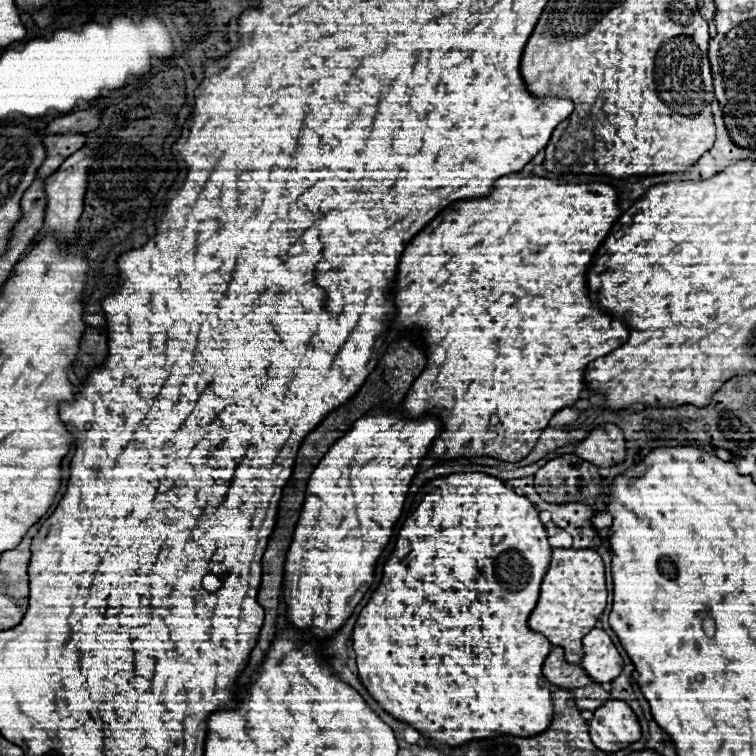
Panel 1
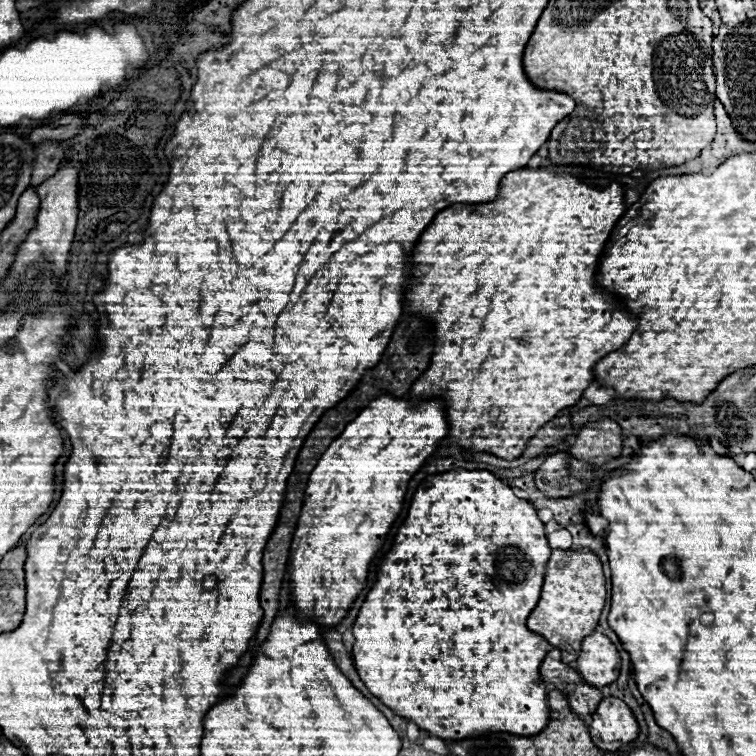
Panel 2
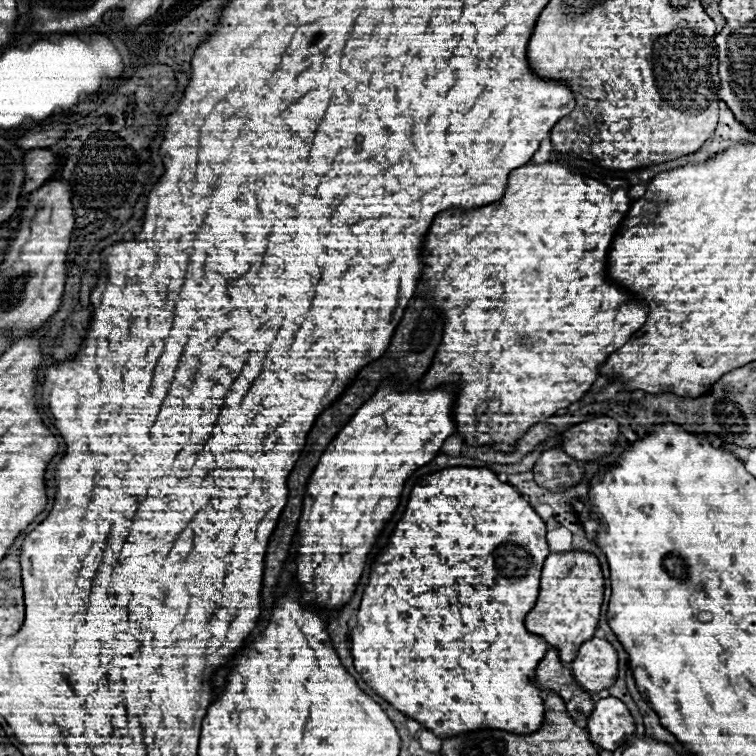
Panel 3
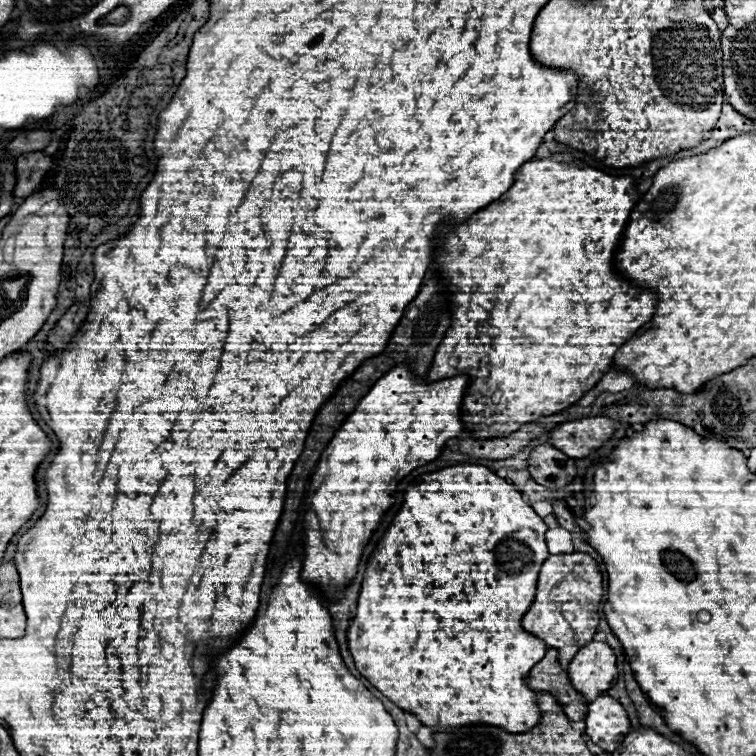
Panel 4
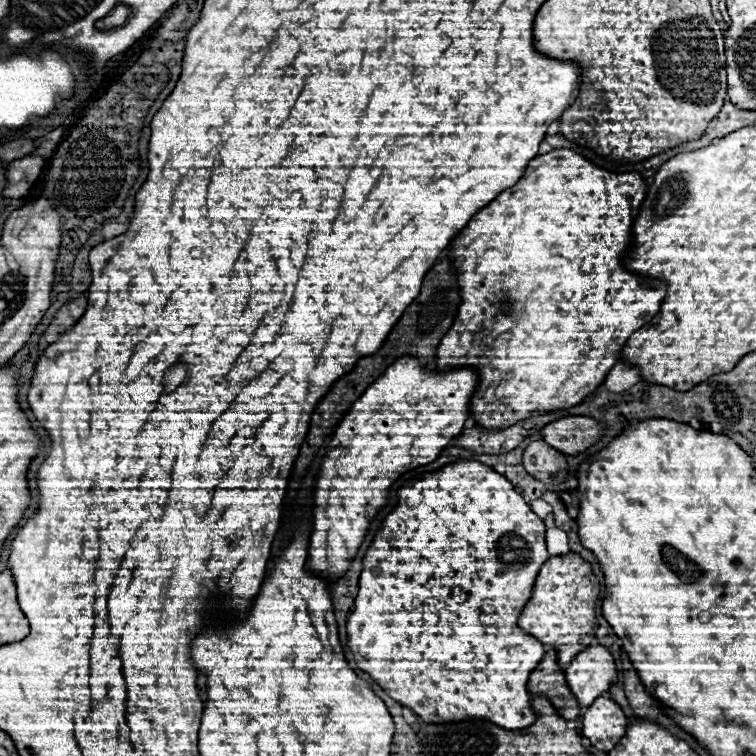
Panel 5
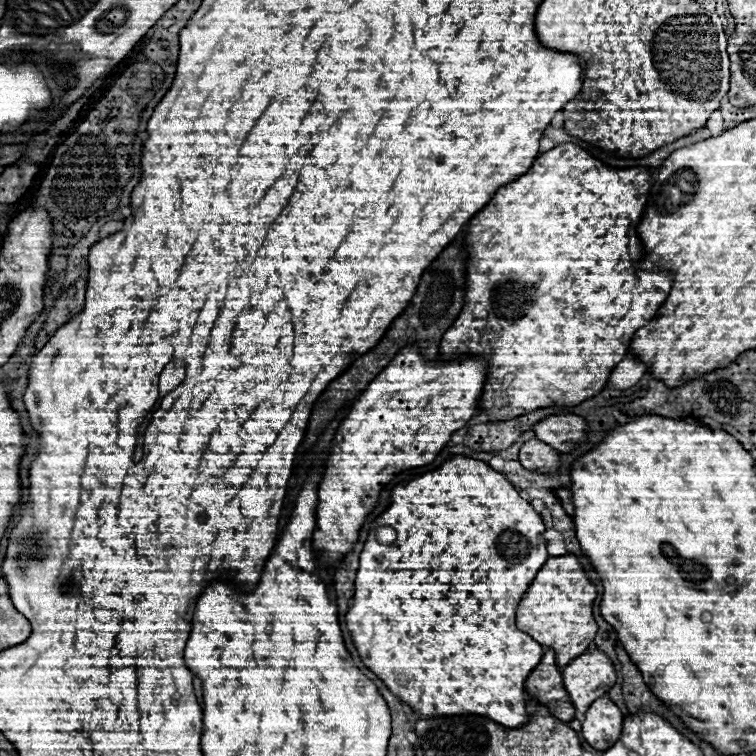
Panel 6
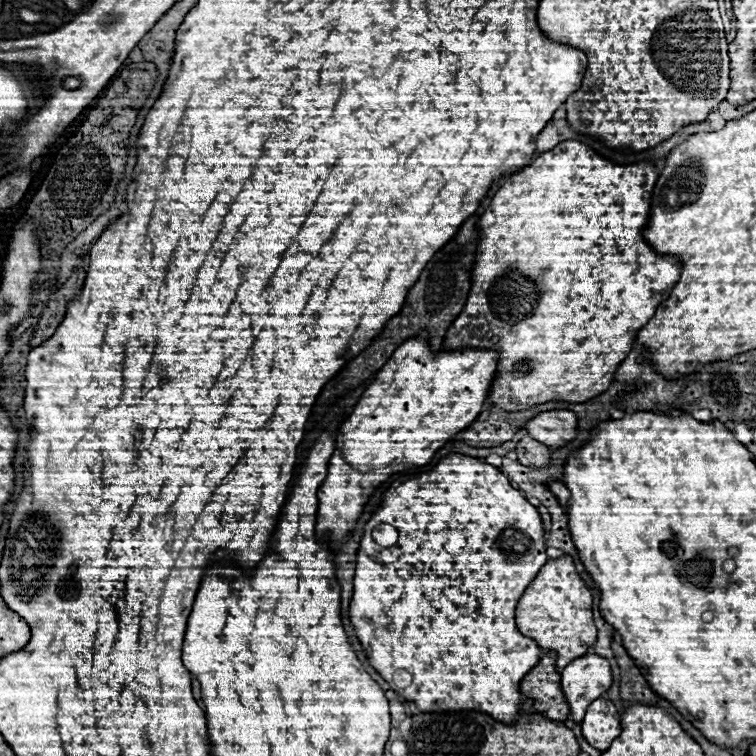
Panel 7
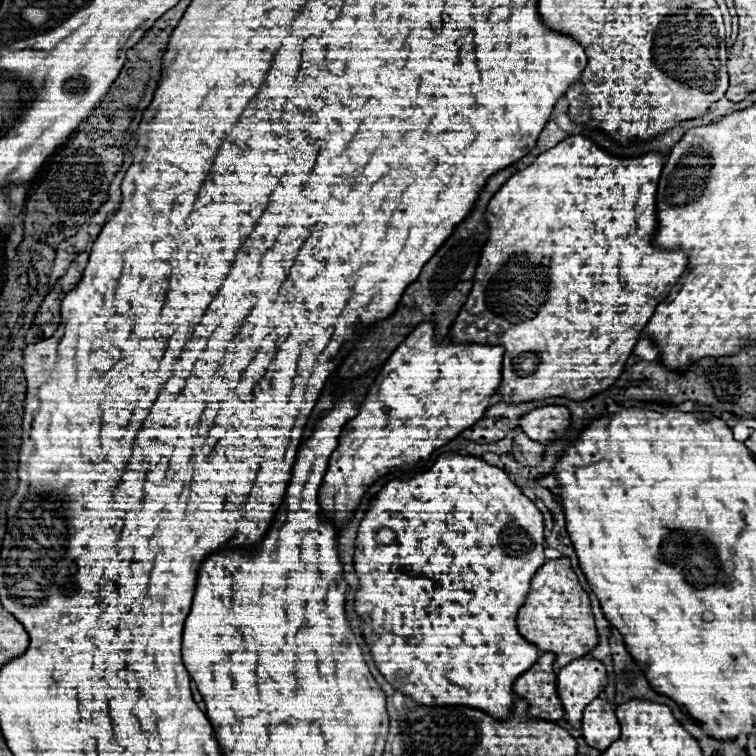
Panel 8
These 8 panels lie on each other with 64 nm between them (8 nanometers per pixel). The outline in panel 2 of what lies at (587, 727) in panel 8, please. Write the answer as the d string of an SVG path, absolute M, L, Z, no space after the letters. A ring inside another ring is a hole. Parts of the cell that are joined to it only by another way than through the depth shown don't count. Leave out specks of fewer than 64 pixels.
M604 698L588 724L594 744L604 752L614 752L638 736L638 722L632 710L618 698Z

